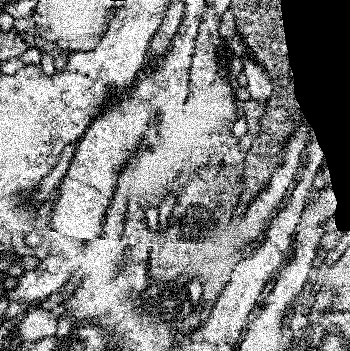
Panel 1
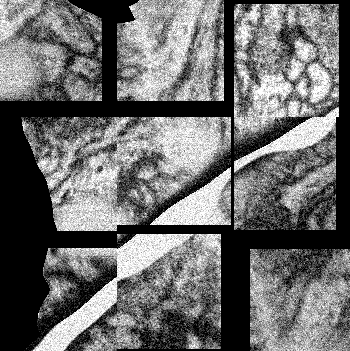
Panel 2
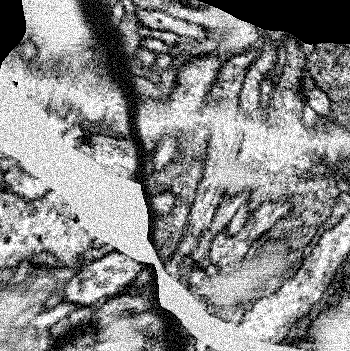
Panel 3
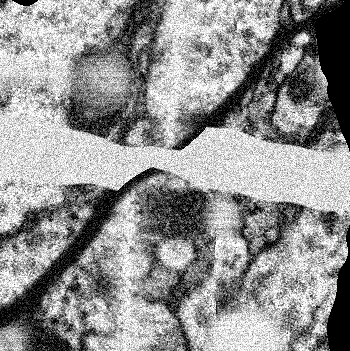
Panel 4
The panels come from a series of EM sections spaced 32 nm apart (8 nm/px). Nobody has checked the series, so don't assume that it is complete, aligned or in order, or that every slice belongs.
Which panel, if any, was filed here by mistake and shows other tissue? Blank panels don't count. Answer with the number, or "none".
4

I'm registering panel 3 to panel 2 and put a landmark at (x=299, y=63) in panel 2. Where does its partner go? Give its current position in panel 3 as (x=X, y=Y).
(x=315, y=113)

